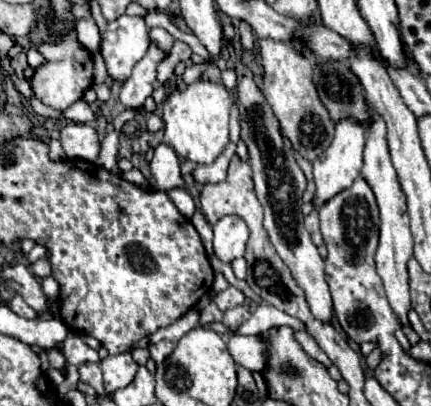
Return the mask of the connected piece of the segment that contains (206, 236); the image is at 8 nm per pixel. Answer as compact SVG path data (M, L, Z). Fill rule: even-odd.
M196 209L191 222L196 228L199 236L203 242L204 248L208 255L214 254L212 240L213 240L213 231L212 226L207 222L202 213Z

